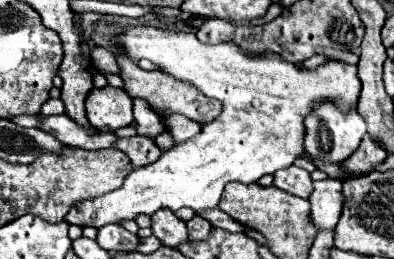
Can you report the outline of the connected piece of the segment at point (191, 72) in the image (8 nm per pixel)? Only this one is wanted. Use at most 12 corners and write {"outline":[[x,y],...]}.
{"outline":[[192,32],[112,36],[222,102],[184,144],[76,204],[104,226],[216,208],[304,154],[304,118],[350,112],[358,68],[304,68]]}

